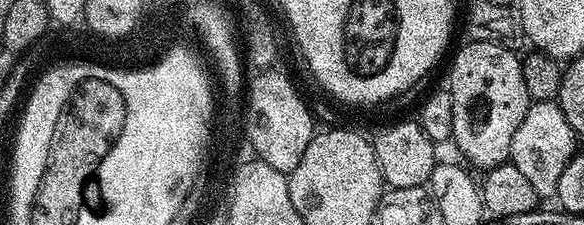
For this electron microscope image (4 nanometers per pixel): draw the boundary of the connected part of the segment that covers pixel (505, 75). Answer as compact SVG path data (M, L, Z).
M467 40L467 45L454 57L454 62L448 65L448 73L478 73L478 77L490 77L486 85L486 97L455 97L452 96L452 131L454 132L453 144L458 144L458 149L474 165L479 165L482 171L495 169L498 165L507 164L512 135L516 135L516 127L524 123L524 115L532 102L528 91L524 87L524 75L519 54L514 54L510 47L496 41Z

